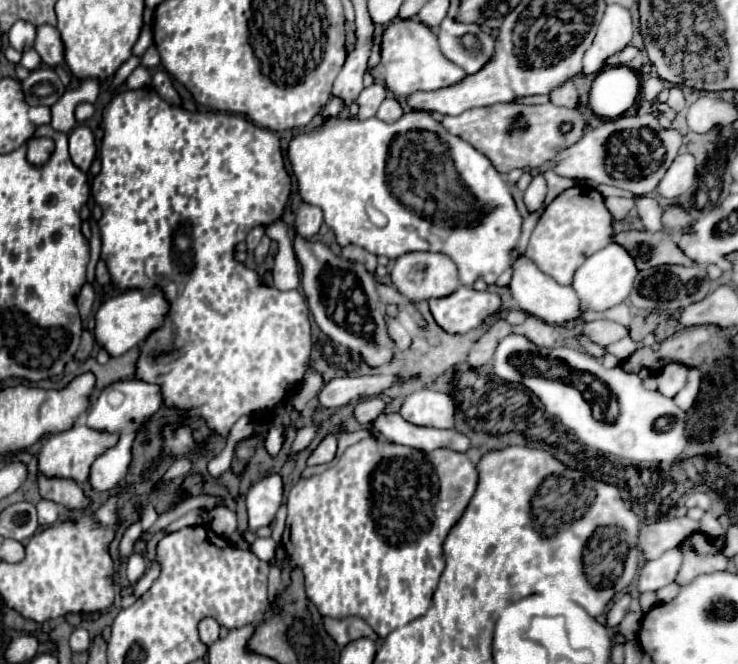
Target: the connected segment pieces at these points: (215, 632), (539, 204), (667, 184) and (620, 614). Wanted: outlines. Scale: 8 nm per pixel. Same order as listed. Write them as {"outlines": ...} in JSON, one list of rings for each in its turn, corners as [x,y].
{"outlines":[[[[205,618],[201,624],[199,624],[199,636],[201,640],[209,646],[213,644],[215,640],[219,640],[219,624],[213,620],[213,618]]],[[[537,174],[529,188],[525,190],[525,204],[531,212],[537,212],[543,208],[543,200],[545,200],[545,194],[547,194],[547,182],[543,178],[543,174]]],[[[679,154],[673,164],[669,166],[667,174],[661,180],[661,190],[657,186],[657,192],[663,198],[677,198],[683,192],[687,192],[691,188],[691,184],[695,182],[697,176],[697,162],[691,154]]],[[[623,594],[623,596],[619,596],[619,598],[613,602],[611,610],[607,612],[607,626],[609,626],[609,628],[619,626],[619,622],[621,622],[621,620],[625,618],[625,614],[629,612],[629,602],[631,602],[631,596],[629,596],[629,594]]]]}

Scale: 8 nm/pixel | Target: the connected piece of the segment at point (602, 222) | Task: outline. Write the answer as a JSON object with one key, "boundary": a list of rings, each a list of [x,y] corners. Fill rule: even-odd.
{"boundary":[[[573,186],[559,194],[541,214],[535,224],[525,256],[537,264],[537,268],[555,278],[559,284],[569,286],[575,270],[597,250],[613,242],[613,216],[607,210],[603,196],[589,186]]]}

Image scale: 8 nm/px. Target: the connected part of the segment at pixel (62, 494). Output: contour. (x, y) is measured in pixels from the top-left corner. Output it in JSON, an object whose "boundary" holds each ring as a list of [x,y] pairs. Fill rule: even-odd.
{"boundary":[[[41,476],[39,492],[41,492],[41,498],[61,504],[67,510],[85,510],[91,506],[91,500],[85,496],[85,492],[73,480]]]}

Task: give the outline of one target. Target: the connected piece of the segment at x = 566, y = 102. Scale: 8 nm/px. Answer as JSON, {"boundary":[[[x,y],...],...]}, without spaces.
{"boundary":[[[567,82],[565,86],[553,90],[551,92],[551,102],[557,104],[557,106],[571,108],[571,110],[581,110],[581,98],[579,98],[579,92],[577,92],[573,82]]]}

